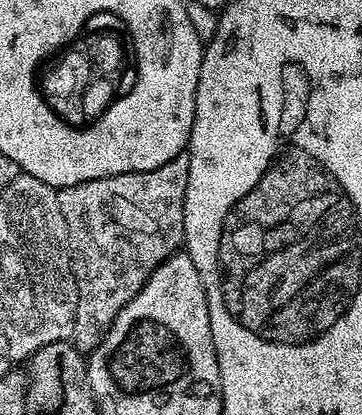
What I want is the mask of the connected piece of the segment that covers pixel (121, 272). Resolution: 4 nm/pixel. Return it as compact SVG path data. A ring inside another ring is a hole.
M180 154L165 162L165 166L157 166L157 170L106 176L81 182L72 188L58 189L77 286L75 325L70 338L77 351L84 354L94 352L119 312L140 292L159 266L174 256L183 244L183 199L188 174L189 158Z

